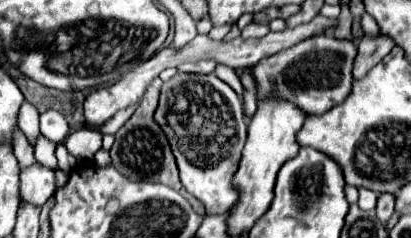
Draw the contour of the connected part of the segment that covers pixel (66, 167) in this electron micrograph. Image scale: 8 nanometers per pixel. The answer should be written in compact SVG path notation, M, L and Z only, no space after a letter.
M59 144L57 146L57 160L59 160L59 170L63 170L65 174L71 174L73 172L73 168L77 166L77 160L65 150L65 146L63 144Z

